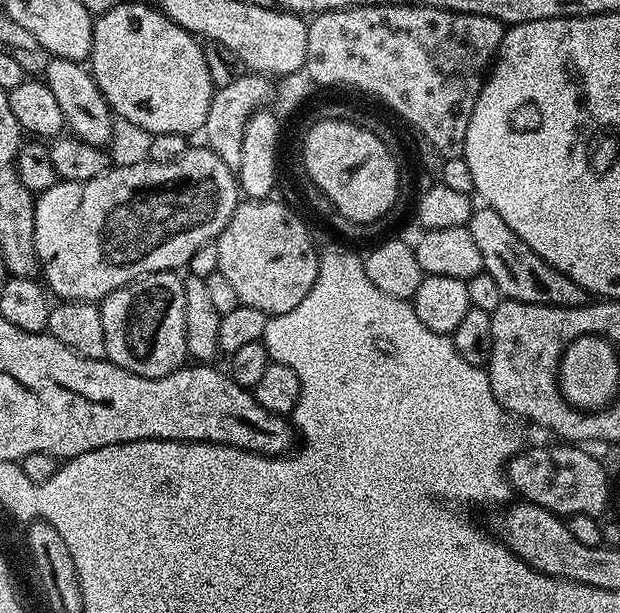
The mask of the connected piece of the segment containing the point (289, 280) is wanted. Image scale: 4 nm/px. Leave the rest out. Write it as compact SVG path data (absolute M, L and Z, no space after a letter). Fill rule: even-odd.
M245 199L237 203L227 226L214 241L218 246L218 271L230 281L240 303L254 306L268 317L294 310L310 294L320 265L318 248L312 245L303 218L276 199Z

